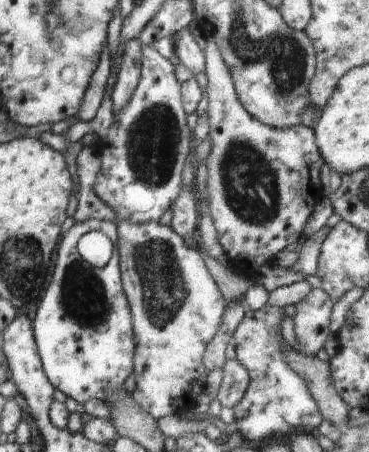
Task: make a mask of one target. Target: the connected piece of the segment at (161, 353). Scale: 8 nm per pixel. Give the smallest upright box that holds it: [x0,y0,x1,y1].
[116,221,227,421]

